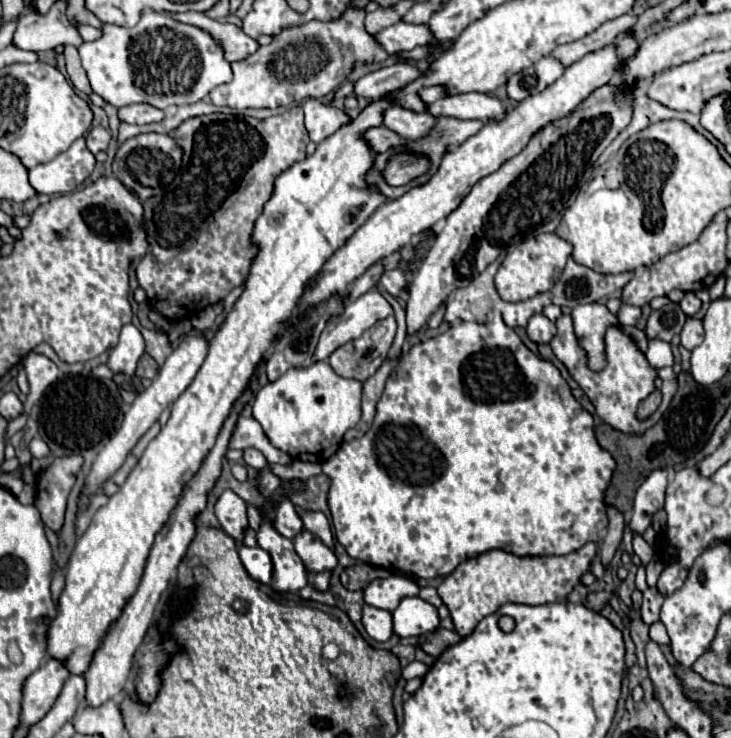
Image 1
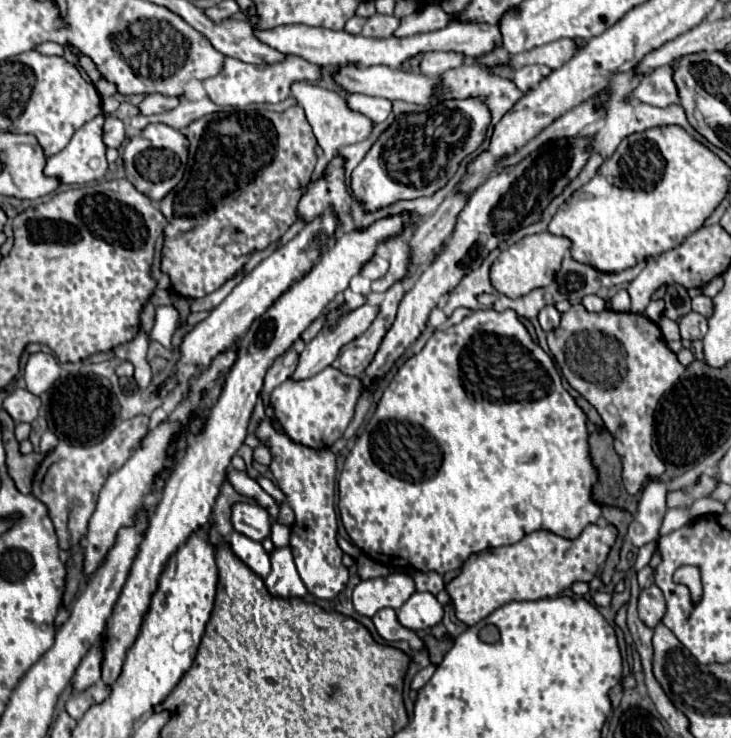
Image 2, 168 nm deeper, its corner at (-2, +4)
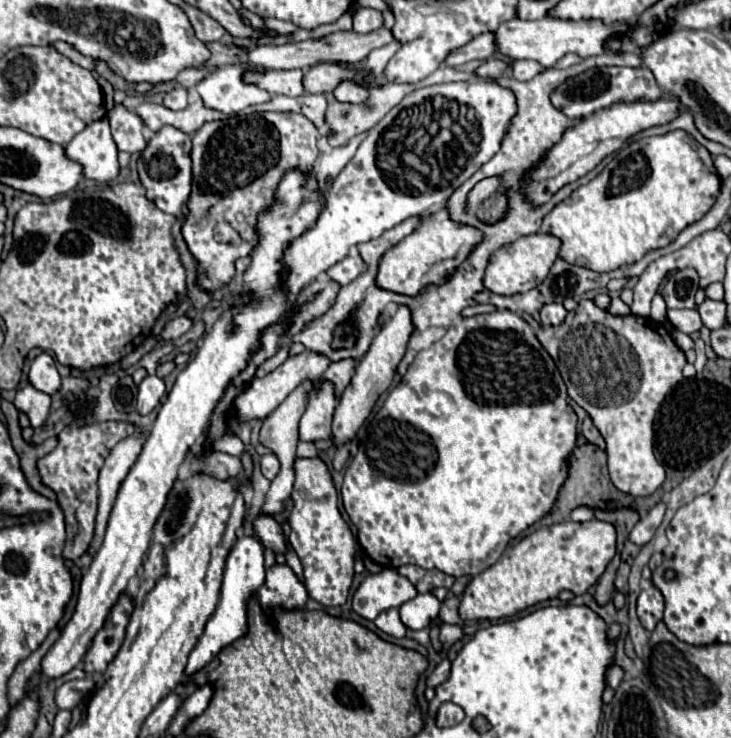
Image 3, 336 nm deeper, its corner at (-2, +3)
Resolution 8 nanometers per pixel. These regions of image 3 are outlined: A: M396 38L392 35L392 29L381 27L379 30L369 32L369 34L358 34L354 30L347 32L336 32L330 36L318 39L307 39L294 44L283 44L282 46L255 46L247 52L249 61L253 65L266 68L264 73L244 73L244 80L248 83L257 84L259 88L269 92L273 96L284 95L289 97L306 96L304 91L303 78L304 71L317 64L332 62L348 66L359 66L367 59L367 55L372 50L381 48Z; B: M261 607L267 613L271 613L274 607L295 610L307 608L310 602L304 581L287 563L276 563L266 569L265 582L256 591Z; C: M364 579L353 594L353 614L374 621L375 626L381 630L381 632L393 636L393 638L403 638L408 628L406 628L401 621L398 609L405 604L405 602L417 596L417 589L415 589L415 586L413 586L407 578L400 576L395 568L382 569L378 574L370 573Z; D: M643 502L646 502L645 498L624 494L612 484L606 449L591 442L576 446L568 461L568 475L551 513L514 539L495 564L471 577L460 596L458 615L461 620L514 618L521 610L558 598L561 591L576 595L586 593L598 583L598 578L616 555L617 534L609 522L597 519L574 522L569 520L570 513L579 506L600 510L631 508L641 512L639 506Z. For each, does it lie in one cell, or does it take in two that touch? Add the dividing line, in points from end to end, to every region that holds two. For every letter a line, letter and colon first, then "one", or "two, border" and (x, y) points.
A: two, border (266, 69), (300, 69), (303, 71)
B: one
C: two, border (398, 608), (384, 609), (374, 621)
D: two, border (568, 520), (538, 527), (513, 543)

